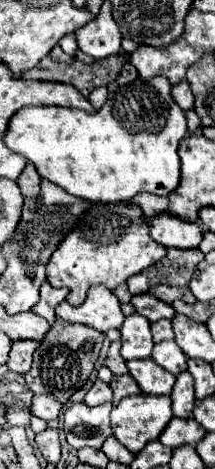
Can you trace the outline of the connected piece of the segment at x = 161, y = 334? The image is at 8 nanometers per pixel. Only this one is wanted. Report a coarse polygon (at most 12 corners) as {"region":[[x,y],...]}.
{"region":[[170,320],[152,324],[154,342],[172,340]]}

